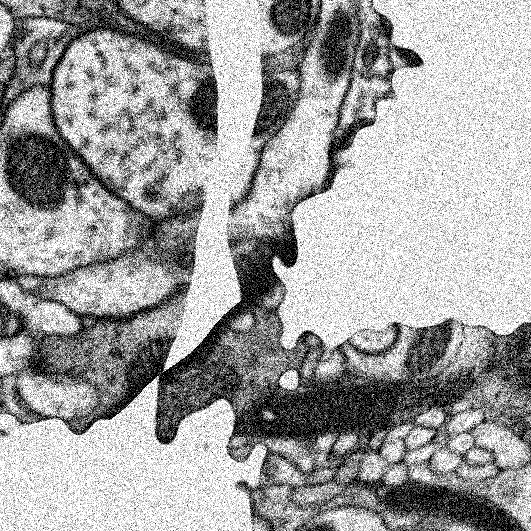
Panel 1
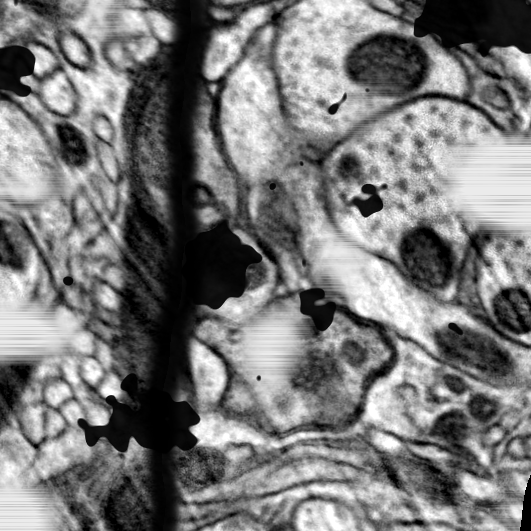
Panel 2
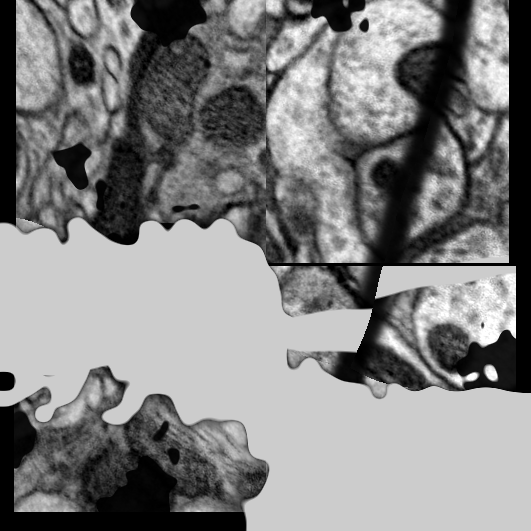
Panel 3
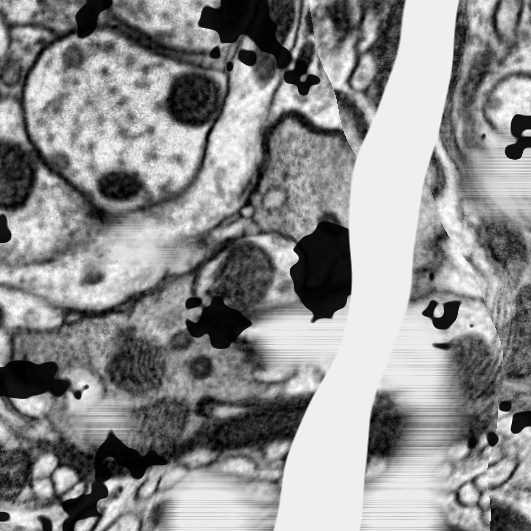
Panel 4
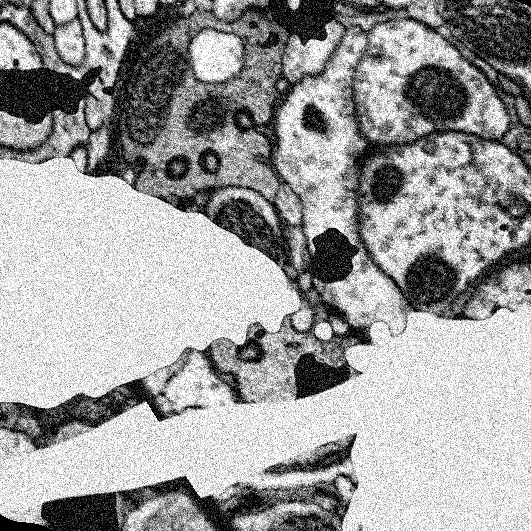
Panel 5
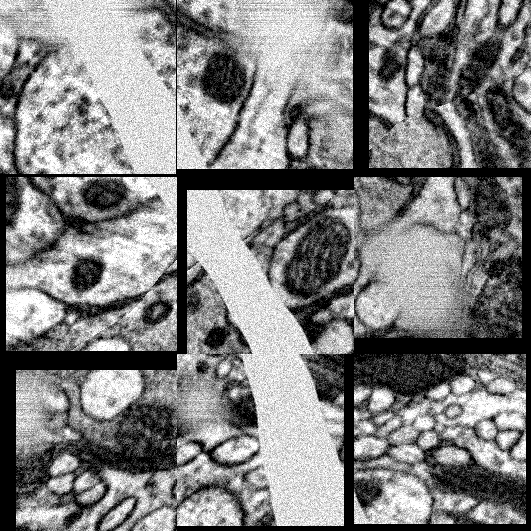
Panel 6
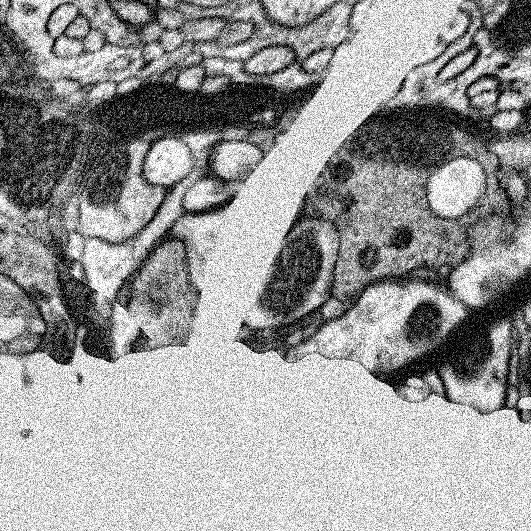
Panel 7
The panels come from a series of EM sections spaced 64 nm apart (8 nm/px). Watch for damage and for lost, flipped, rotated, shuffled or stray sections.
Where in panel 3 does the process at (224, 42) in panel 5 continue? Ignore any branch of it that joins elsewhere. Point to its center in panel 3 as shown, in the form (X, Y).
(236, 61)

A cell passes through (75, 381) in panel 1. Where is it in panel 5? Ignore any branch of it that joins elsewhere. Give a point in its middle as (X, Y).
(230, 4)

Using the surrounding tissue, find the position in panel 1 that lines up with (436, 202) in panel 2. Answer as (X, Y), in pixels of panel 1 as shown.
(159, 99)

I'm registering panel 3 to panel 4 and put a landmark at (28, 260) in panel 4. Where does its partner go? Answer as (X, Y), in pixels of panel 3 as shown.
(336, 63)

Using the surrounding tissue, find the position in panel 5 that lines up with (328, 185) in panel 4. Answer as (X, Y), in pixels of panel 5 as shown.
(286, 374)

